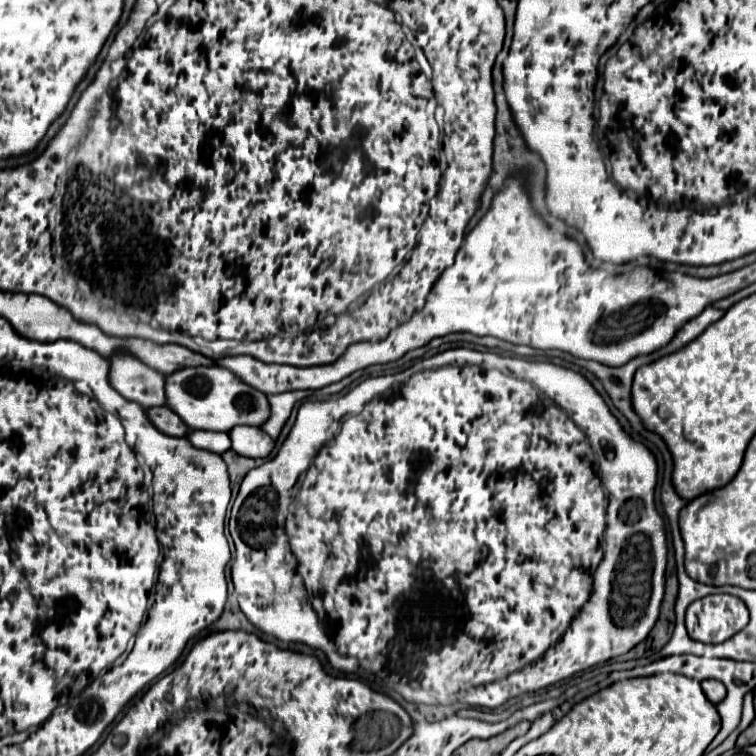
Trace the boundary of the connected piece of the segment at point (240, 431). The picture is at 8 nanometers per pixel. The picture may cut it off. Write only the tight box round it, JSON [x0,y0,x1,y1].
[229,426,275,458]

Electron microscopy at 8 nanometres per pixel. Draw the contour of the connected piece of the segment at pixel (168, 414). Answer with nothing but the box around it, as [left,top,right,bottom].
[147,406,189,438]

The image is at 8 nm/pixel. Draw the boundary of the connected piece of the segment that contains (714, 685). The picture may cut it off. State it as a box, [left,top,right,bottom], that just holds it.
[701,680,725,704]

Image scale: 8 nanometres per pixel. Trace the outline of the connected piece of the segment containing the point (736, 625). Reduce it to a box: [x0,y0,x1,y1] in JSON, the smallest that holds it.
[685,594,749,644]

